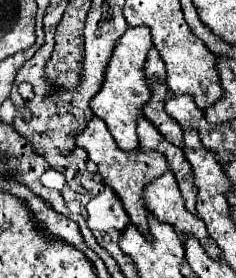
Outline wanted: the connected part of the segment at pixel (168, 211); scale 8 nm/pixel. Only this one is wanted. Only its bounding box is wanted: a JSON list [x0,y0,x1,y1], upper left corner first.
[142,171,220,259]

